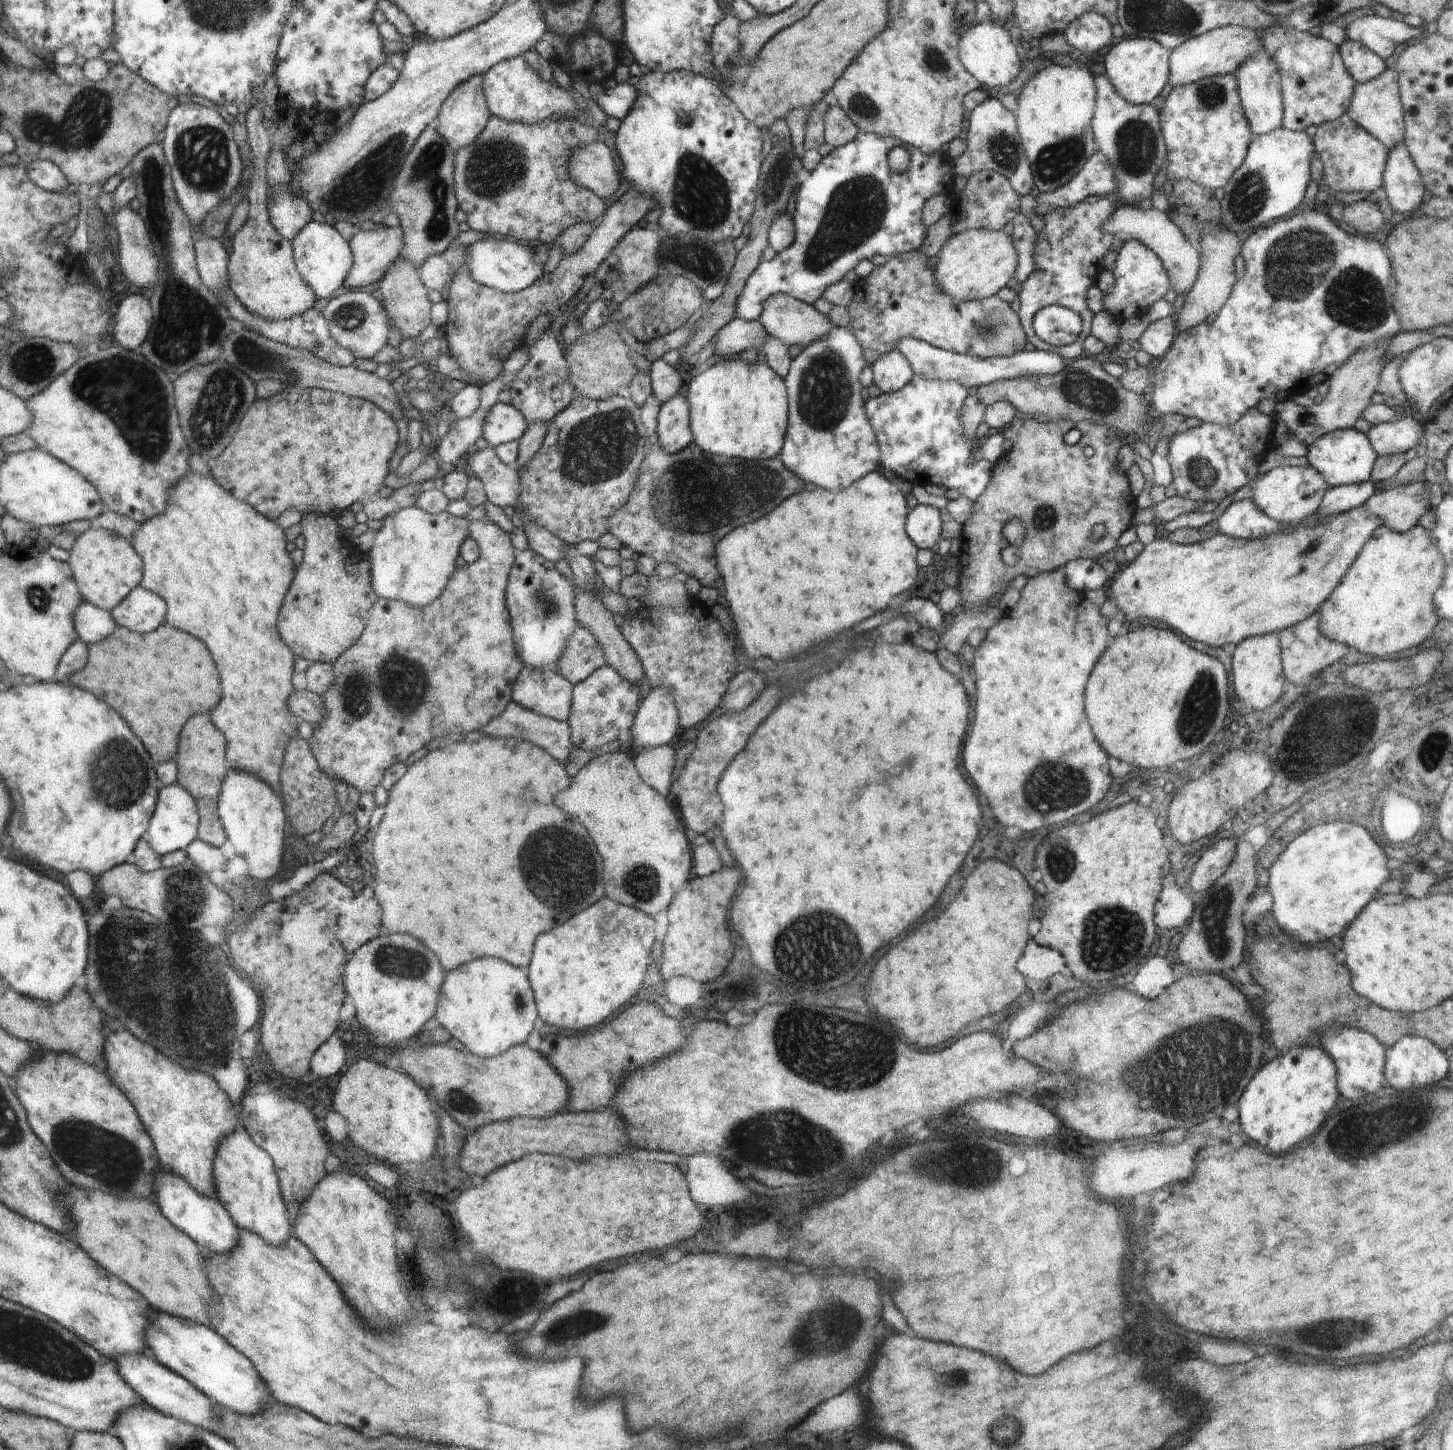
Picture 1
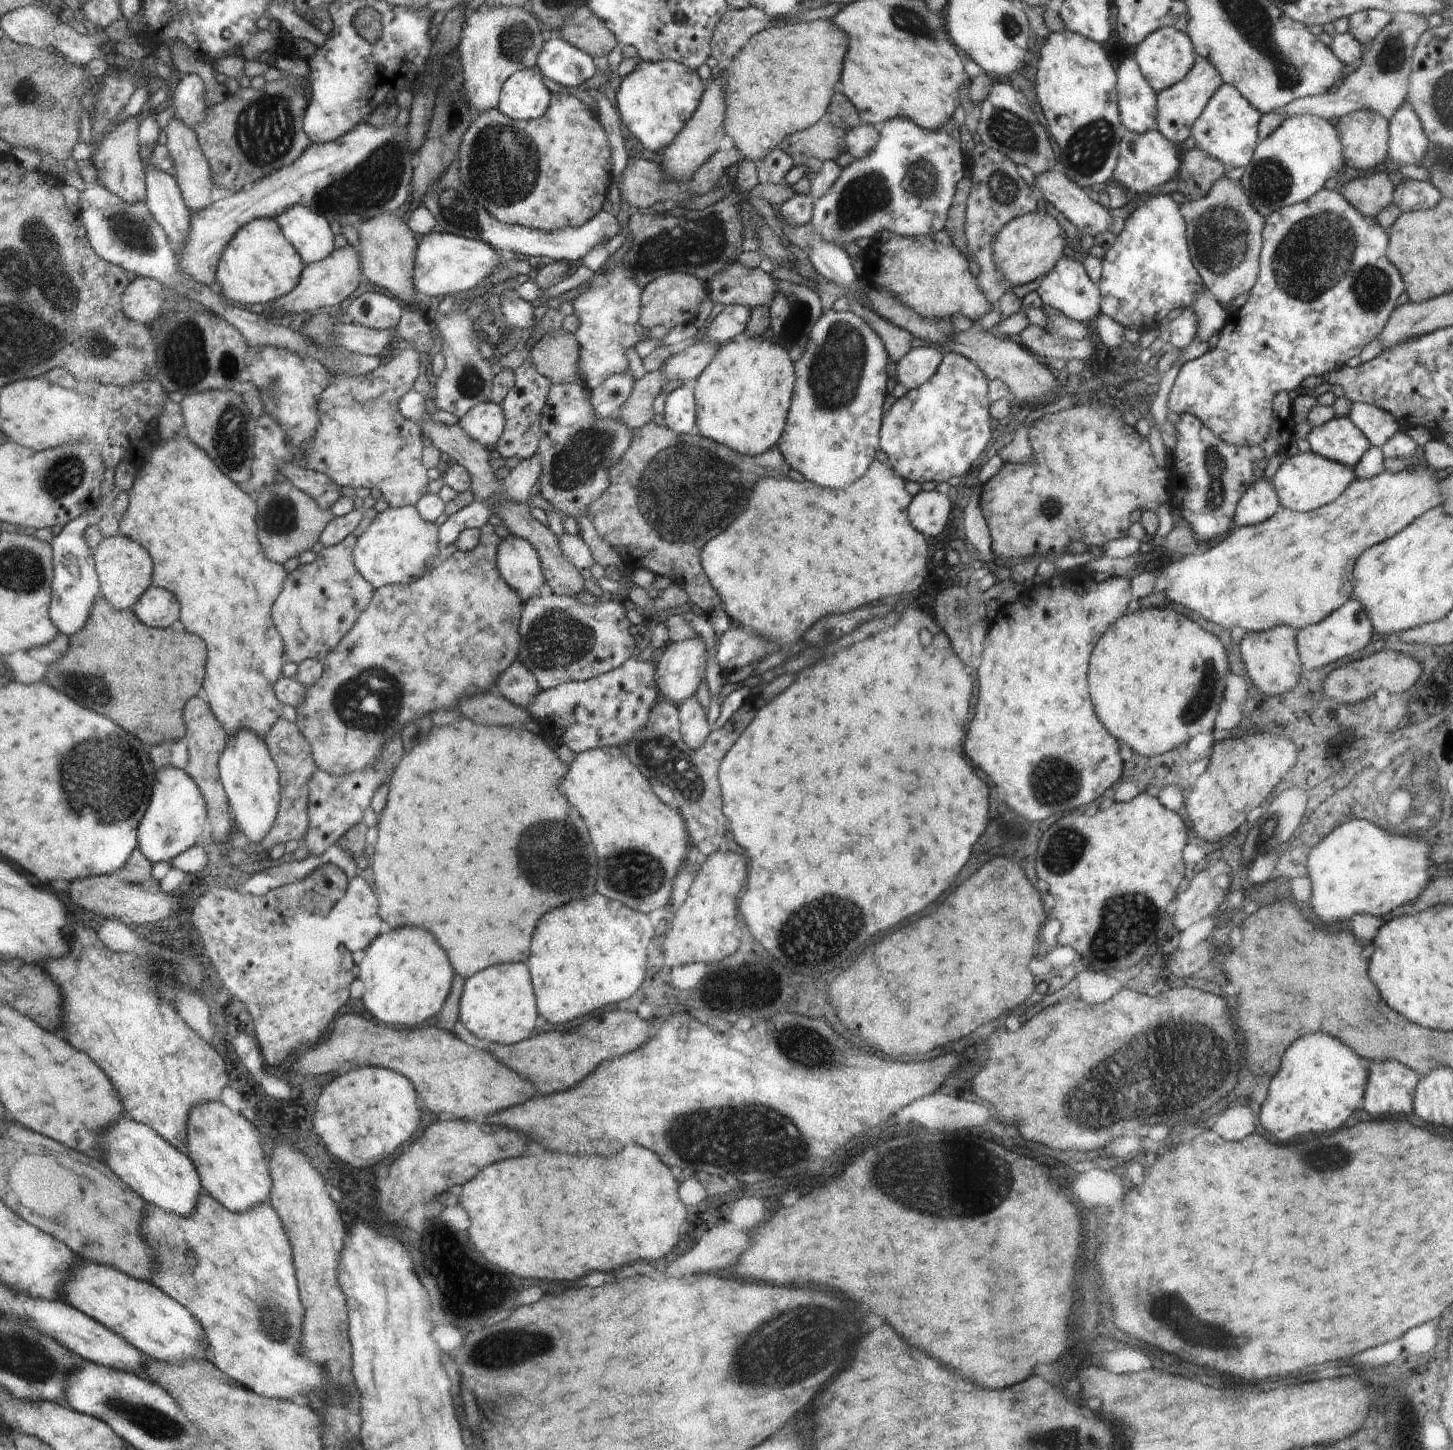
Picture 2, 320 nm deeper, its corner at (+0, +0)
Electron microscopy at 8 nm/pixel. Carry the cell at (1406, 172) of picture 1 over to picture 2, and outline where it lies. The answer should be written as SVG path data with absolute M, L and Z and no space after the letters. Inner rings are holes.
M1406 101L1389 122L1387 157L1390 165L1398 169L1408 165L1421 166L1428 144L1418 114L1414 112L1412 104Z

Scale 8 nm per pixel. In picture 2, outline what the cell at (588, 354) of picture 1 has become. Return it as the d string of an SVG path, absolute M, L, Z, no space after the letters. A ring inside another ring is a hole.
M554 329L544 333L538 340L528 337L525 344L528 343L530 344L527 358L529 364L541 376L548 378L552 385L580 380L580 346L574 335L563 329Z

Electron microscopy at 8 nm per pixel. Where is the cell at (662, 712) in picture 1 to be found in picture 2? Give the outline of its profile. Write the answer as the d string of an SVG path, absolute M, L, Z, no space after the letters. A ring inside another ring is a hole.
M692 637L666 646L666 650L660 656L656 671L657 687L660 697L668 699L678 706L682 701L690 699L695 693L706 670L706 645L702 637Z

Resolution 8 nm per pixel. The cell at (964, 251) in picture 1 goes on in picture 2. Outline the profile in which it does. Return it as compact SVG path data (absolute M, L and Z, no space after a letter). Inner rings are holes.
M1034 212L1014 218L994 236L994 264L1011 287L1028 284L1048 274L1056 266L1058 258L1065 256L1064 249L1068 245L1065 236L1065 231L1052 214Z

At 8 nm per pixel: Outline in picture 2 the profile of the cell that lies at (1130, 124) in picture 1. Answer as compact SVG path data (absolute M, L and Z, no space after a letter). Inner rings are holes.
M1128 58L1115 70L1116 78L1116 104L1118 104L1118 114L1120 122L1127 131L1134 134L1144 134L1156 130L1157 116L1157 93L1150 88L1146 78L1142 76L1138 64L1134 58Z

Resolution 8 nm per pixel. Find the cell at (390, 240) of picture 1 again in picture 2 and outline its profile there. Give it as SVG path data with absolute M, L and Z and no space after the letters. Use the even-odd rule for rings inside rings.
M357 248L334 249L326 258L306 265L301 276L301 281L289 295L280 296L270 306L280 308L286 314L314 312L319 308L328 308L336 306L351 296L359 287L358 284L362 278L360 253Z

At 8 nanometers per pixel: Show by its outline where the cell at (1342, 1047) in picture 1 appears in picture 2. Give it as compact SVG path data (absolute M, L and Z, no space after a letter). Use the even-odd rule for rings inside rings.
M1398 1061L1372 1062L1362 1108L1372 1116L1412 1114L1417 1072Z

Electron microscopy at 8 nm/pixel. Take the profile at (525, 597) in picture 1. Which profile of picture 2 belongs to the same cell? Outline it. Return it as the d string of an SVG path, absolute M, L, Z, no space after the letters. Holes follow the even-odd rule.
M513 535L502 539L497 552L497 568L524 602L536 598L545 575L540 554L528 540Z

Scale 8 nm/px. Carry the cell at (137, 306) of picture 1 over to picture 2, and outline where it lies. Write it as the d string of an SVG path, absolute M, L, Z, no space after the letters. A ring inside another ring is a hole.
M136 277L126 288L122 305L124 314L136 324L150 324L165 310L166 288L152 278Z

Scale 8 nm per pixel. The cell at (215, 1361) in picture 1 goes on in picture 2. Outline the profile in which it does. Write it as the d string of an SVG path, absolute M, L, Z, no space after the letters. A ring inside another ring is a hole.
M78 1259L77 1270L66 1282L64 1301L117 1333L146 1356L171 1365L203 1358L204 1334L192 1313L152 1282L129 1277L117 1268Z

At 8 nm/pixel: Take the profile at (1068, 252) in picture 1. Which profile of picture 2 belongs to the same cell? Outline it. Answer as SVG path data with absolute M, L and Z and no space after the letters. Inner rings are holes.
M1042 305L1041 309L1046 315L1046 325L1043 329L1050 336L1058 338L1063 345L1067 342L1080 341L1088 338L1089 324L1068 319L1065 315L1060 315L1058 310L1049 305Z

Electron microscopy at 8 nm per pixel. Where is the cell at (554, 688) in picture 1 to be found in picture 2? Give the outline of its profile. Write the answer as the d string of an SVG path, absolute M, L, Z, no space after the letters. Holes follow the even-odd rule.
M516 660L496 682L494 691L502 695L515 705L526 708L534 697L541 691L541 686L535 676L520 662Z

